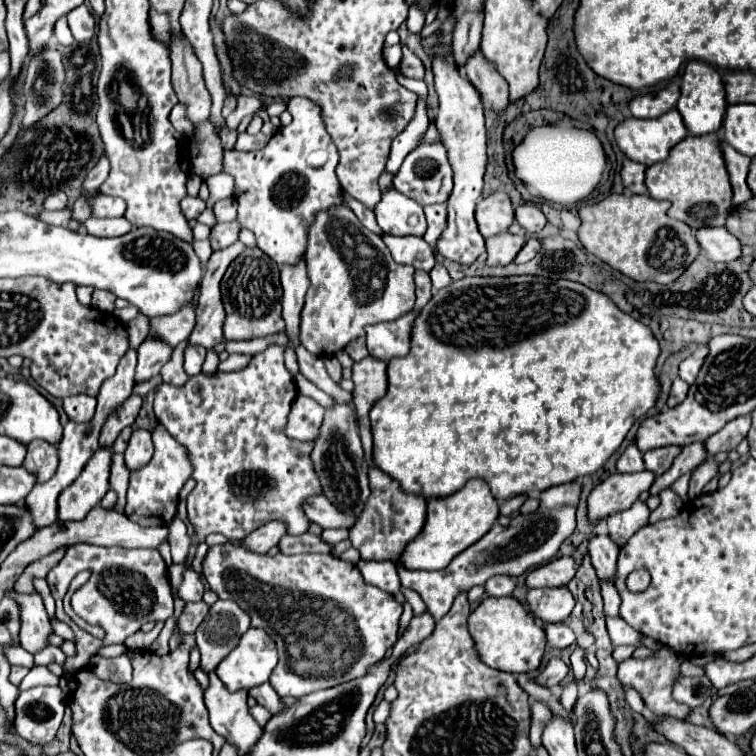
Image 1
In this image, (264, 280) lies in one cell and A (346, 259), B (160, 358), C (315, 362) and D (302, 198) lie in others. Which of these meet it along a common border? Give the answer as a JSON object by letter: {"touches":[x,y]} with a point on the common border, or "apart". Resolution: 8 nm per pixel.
{"A":"apart","B":"apart","C":"apart","D":{"touches":[268,256]}}

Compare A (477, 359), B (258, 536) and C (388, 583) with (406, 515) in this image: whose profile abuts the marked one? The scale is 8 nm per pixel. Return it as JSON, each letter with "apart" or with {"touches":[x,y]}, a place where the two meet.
{"A":{"touches":[399,483]},"B":"apart","C":{"touches":[378,561]}}

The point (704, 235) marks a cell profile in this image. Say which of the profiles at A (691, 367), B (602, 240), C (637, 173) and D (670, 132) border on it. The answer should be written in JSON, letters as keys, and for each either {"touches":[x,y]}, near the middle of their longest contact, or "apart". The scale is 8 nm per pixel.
{"A":"apart","B":{"touches":[696,241]},"C":"apart","D":"apart"}

